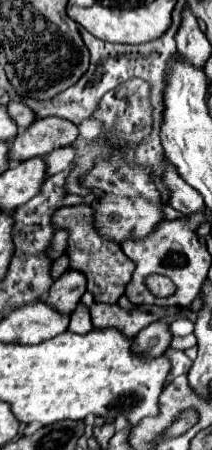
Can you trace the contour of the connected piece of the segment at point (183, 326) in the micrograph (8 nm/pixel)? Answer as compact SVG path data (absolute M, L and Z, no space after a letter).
M177 319L169 325L169 330L173 336L186 336L193 332L194 323L189 319Z

